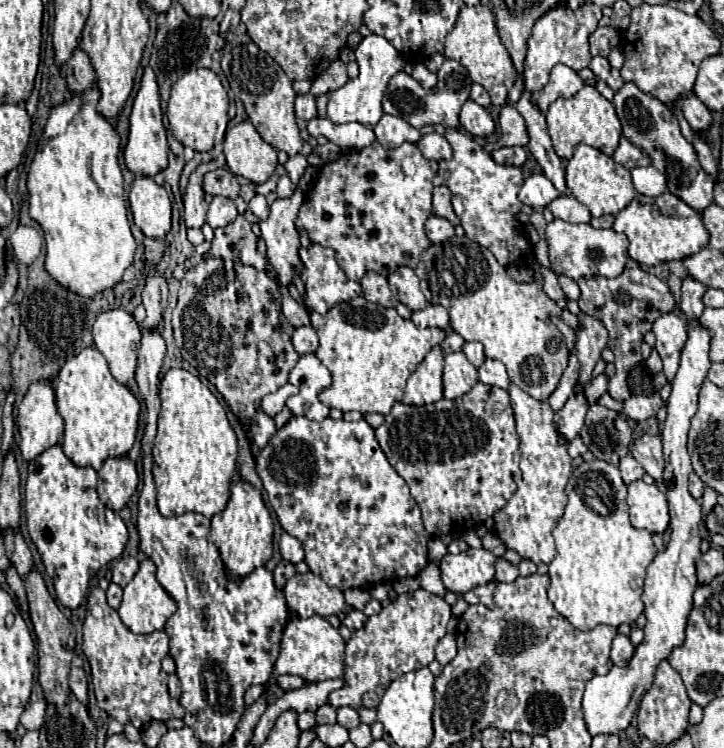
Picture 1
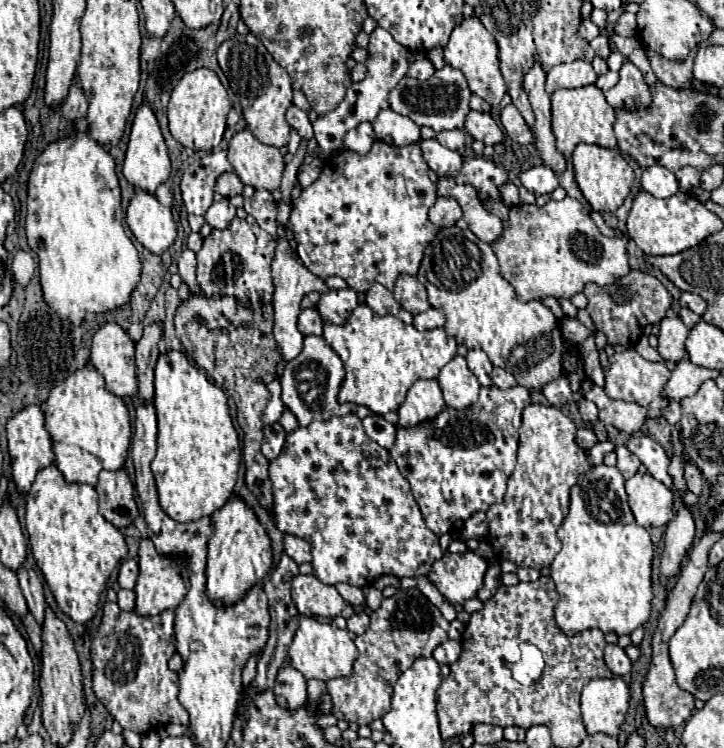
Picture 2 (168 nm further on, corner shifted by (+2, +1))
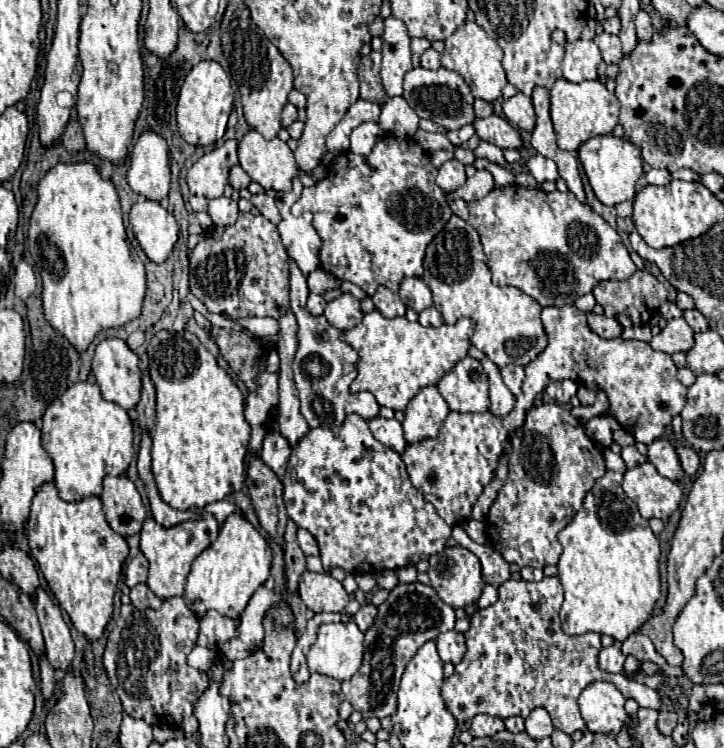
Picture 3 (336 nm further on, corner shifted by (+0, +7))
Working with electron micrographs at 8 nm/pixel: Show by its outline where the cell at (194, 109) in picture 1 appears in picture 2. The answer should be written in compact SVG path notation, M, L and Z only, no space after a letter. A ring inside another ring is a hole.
M196 69L192 73L186 73L178 85L172 89L170 101L168 101L168 121L170 121L170 133L172 137L190 149L208 151L220 144L226 126L227 115L230 111L230 99L220 83L218 75L210 69Z

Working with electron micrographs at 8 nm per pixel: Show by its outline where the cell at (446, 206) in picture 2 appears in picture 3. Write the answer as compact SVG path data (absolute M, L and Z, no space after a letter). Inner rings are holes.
M478 169L474 177L470 177L460 189L456 189L454 193L448 195L448 199L458 199L462 197L464 201L476 201L476 199L482 199L486 197L490 191L494 189L494 179L492 179L492 173L486 171L486 169Z

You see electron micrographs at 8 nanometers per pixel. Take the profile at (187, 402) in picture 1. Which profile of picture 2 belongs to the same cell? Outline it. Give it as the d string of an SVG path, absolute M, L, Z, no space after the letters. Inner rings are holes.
M182 351L160 355L154 387L158 453L152 461L152 473L160 507L168 517L180 523L212 515L232 497L242 455L238 433L228 411L228 399Z

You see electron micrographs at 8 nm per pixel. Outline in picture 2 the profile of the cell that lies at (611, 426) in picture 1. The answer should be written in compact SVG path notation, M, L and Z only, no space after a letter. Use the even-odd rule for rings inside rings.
M582 399L582 401L578 403L578 407L580 407L580 415L582 415L584 423L596 423L596 421L598 421L598 407L596 407L592 401Z

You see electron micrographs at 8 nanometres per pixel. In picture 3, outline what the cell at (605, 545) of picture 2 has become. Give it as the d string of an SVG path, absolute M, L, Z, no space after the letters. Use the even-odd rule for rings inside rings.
M606 471L606 475L596 481L572 523L558 533L558 541L564 547L558 561L558 579L564 587L564 605L560 611L562 629L568 635L596 631L600 635L610 635L614 641L626 641L626 637L636 633L652 615L660 597L660 543L648 527L648 521L640 517L634 501L630 501L622 491L622 473Z

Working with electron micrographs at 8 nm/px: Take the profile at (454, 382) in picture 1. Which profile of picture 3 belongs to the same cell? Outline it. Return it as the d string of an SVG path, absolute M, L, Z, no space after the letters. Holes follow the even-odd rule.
M466 357L438 383L448 407L458 413L484 413L490 409L488 377L480 361Z

